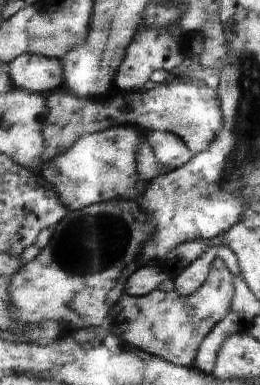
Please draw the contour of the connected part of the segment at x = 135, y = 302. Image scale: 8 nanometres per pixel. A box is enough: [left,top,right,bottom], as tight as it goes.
[109,260,236,367]

